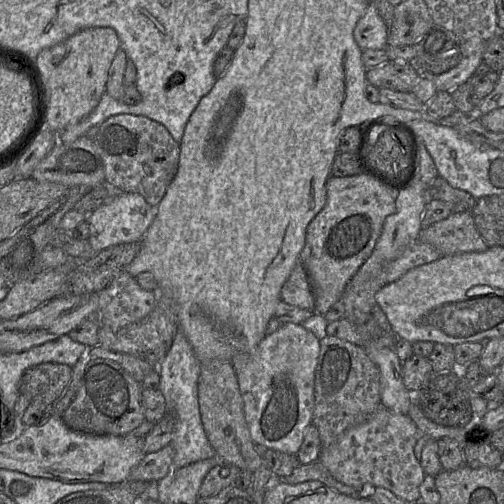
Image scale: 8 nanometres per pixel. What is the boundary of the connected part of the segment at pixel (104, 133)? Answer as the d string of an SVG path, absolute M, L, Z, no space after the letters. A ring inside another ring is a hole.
M118 114L109 117L100 125L92 127L86 136L92 139L100 149L107 183L119 191L141 195L154 208L159 205L176 175L180 157L180 143L173 139L162 124L145 116Z

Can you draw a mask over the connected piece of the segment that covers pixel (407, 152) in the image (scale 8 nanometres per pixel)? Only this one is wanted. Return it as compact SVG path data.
M387 126L371 130L363 156L379 174L394 182L405 181L414 162L413 147L406 134Z

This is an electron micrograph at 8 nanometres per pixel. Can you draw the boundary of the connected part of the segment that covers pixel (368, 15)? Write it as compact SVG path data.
M369 4L354 29L354 39L362 50L388 47L388 27L374 5Z

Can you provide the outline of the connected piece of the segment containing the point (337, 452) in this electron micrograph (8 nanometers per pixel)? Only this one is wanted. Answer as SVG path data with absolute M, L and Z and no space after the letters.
M380 406L364 423L347 430L337 441L322 448L320 461L333 477L352 487L365 484L388 489L405 502L420 500L419 487L426 474L414 454L419 430L407 414Z

